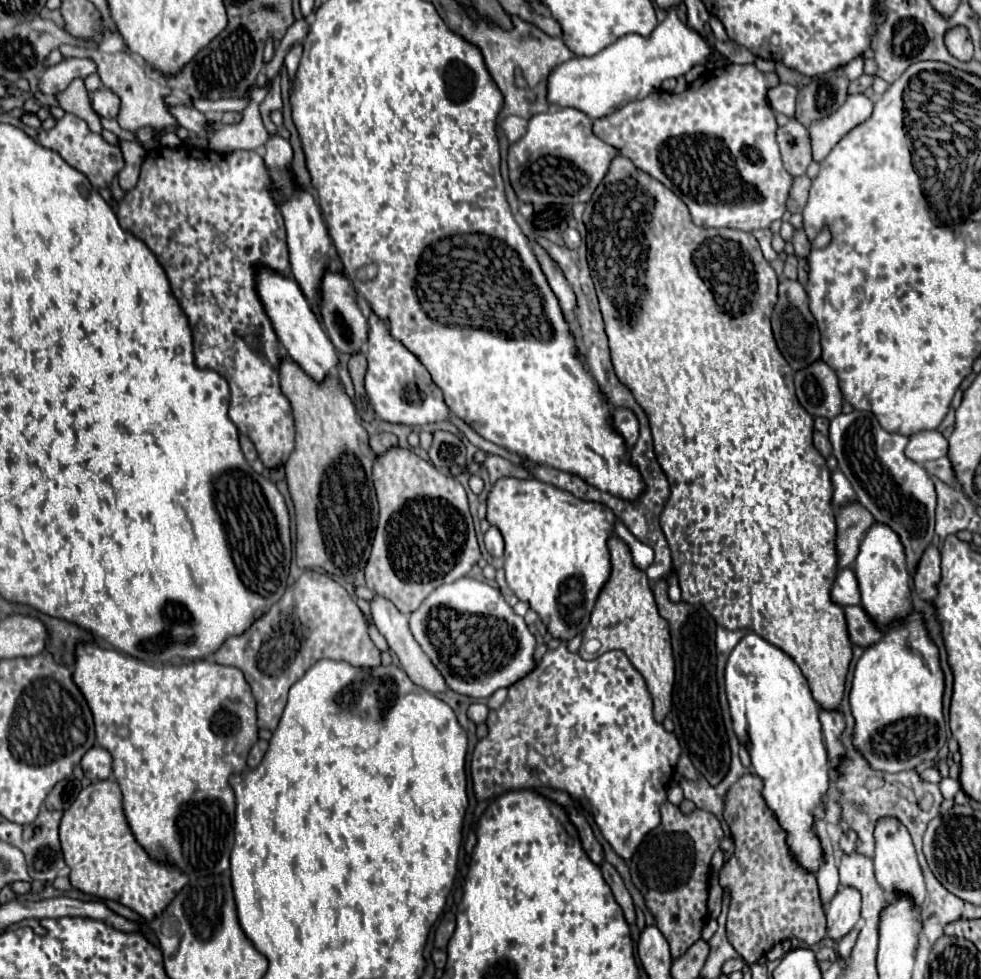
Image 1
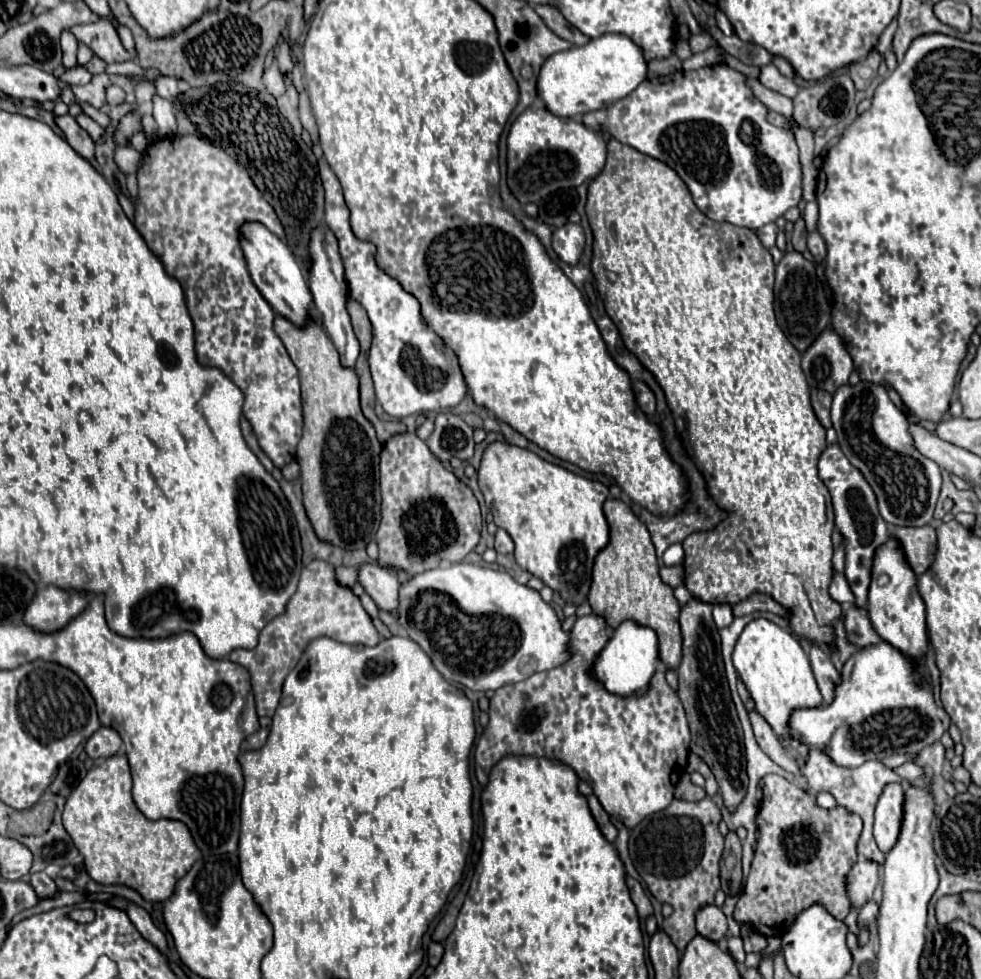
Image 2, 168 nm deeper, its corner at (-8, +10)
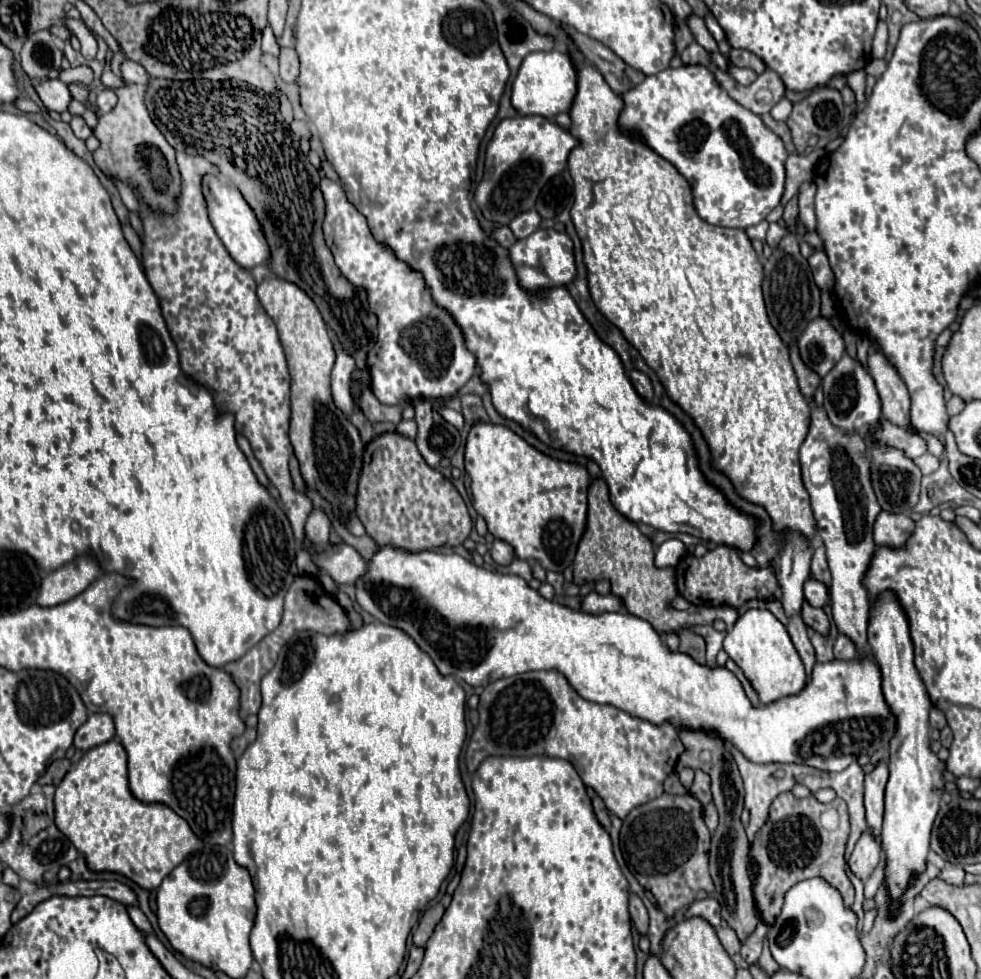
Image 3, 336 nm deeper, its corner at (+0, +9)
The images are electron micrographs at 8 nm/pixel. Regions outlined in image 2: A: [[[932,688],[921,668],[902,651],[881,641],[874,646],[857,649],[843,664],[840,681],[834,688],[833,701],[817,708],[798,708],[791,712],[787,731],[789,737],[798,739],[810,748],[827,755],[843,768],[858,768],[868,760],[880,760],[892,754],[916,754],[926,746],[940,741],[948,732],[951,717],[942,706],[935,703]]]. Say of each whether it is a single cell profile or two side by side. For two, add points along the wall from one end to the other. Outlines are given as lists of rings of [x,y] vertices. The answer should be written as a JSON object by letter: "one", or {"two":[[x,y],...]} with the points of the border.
{"A":"one"}

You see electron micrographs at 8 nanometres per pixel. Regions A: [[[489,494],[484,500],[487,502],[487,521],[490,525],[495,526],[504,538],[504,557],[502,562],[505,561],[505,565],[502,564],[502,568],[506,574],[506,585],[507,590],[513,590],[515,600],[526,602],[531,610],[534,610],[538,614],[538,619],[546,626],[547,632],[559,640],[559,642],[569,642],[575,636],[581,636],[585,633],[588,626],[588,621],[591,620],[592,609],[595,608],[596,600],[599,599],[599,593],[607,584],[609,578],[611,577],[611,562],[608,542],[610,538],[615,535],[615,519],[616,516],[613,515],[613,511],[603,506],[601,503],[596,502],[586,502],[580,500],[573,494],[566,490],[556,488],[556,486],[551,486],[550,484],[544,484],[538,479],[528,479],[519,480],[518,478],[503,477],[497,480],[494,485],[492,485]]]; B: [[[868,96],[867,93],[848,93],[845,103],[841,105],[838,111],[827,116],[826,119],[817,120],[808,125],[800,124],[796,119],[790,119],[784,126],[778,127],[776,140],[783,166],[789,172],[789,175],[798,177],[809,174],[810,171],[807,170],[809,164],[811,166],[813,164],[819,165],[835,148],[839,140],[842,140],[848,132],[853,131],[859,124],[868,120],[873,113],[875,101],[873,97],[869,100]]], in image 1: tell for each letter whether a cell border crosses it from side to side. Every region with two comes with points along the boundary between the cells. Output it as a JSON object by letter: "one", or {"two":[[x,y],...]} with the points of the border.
{"A":"one","B":{"two":[[806,125],[805,129],[813,163]]}}

